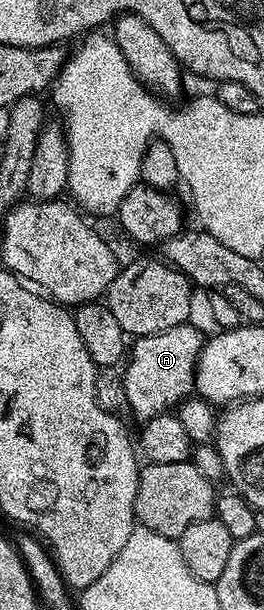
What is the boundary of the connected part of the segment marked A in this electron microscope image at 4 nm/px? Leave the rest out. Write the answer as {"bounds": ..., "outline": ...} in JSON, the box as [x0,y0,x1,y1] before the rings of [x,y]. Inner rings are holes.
{"bounds":[122,321,205,421],"outline":[[[188,321],[161,333],[141,335],[130,344],[122,368],[123,380],[130,414],[135,414],[140,421],[170,412],[195,391],[195,370],[203,351],[205,335],[193,324]]]}

